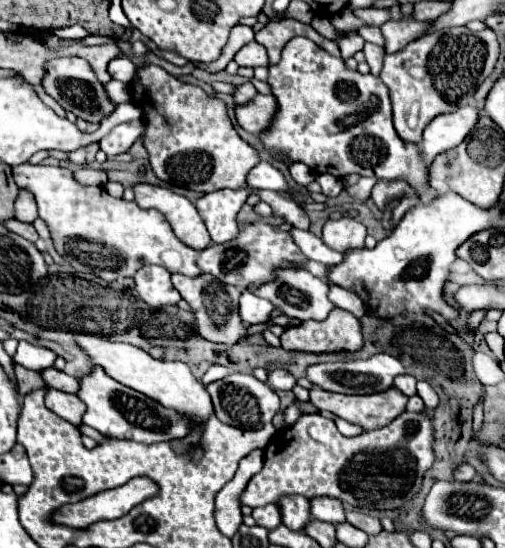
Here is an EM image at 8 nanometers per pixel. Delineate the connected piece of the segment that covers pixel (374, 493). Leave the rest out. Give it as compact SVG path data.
M402 413L398 415L390 425L376 429L376 431L364 431L358 437L344 437L332 419L326 419L324 415L302 415L292 427L280 429L272 443L264 449L266 459L264 467L258 475L254 475L242 493L240 501L248 507L260 507L268 503L276 503L282 495L304 495L308 499L328 495L336 497L344 503L350 503L352 507L372 507L372 509L398 509L406 501L410 501L422 485L422 477L426 469L434 463L432 453L432 417L418 415L418 413Z

